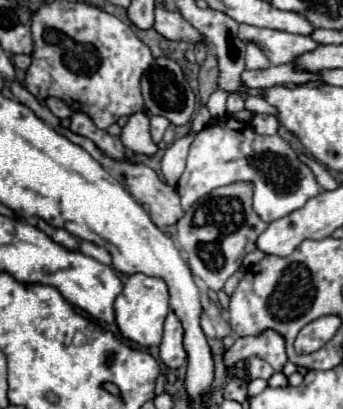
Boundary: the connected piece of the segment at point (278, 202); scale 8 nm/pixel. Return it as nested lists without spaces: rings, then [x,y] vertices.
[[[224,116],[209,122],[199,134],[195,134],[185,172],[177,184],[183,210],[189,210],[195,200],[201,198],[201,190],[215,190],[233,182],[253,184],[253,210],[267,224],[299,210],[309,198],[321,192],[313,172],[305,162],[299,160],[293,146],[279,134],[261,136],[246,122]]]

